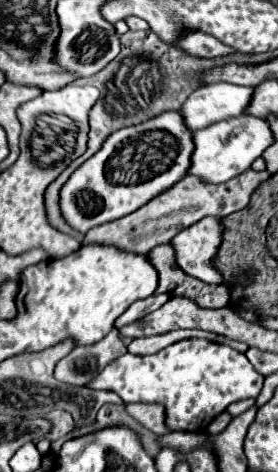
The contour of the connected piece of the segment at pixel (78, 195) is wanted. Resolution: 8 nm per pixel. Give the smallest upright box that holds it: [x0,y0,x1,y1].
[59,112,191,234]

